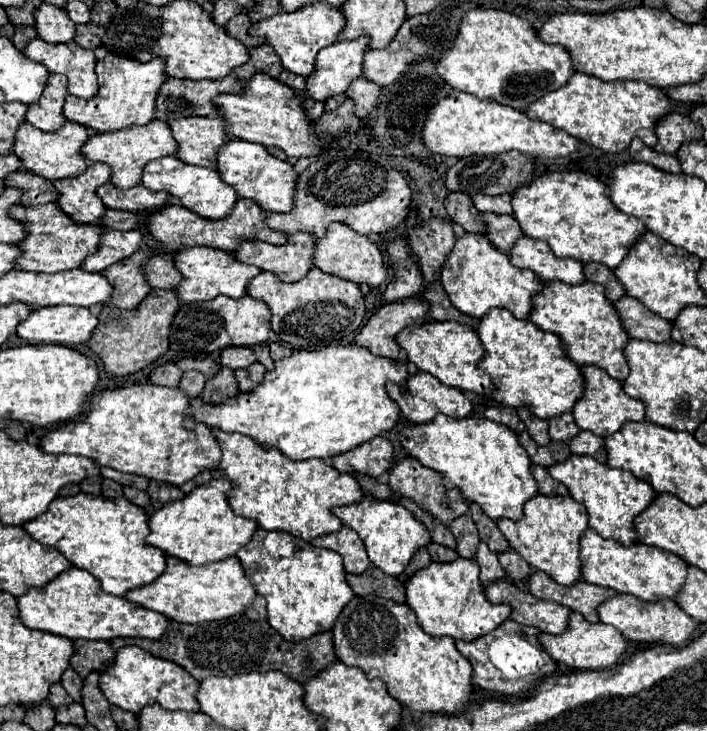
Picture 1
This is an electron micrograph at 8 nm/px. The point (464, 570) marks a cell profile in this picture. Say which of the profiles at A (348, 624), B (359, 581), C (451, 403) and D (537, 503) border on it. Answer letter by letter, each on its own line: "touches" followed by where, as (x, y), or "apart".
A: touches (423, 628)
B: touches (405, 592)
C: apart
D: apart

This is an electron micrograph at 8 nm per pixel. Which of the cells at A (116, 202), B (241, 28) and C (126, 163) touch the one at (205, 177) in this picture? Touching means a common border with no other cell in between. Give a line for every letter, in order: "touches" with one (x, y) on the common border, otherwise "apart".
A: touches (153, 190)
B: apart
C: touches (151, 161)

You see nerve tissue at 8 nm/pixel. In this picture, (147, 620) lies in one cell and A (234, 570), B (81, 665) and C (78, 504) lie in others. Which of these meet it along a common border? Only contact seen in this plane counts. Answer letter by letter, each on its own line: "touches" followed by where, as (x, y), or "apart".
A: touches (148, 608)
B: touches (92, 639)
C: touches (97, 580)

